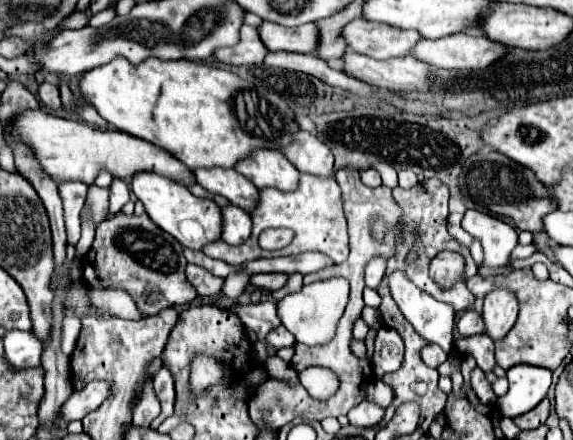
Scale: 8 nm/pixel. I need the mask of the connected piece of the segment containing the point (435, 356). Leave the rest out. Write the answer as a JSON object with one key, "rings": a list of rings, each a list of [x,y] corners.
{"rings":[[[427,344],[423,350],[421,350],[421,360],[431,366],[431,368],[437,368],[439,364],[443,364],[447,360],[447,354],[443,352],[441,346],[437,344]]]}

